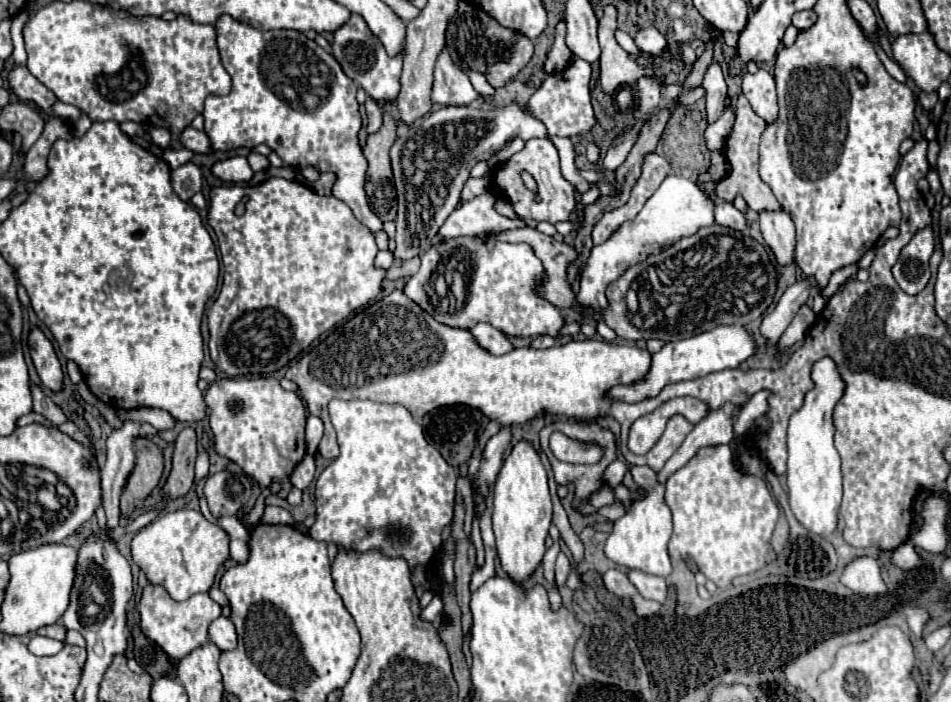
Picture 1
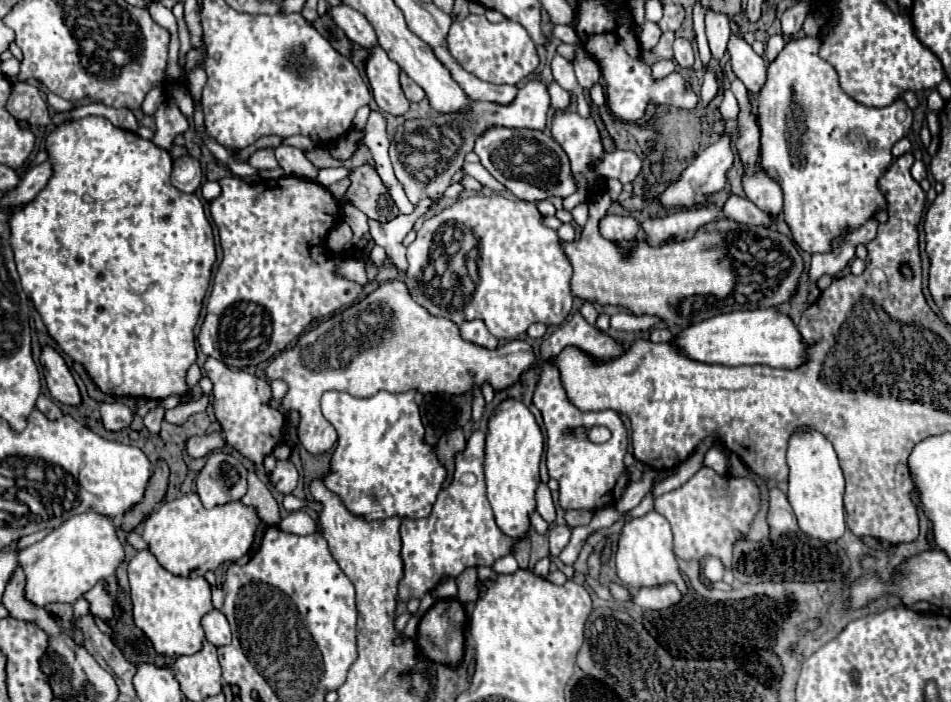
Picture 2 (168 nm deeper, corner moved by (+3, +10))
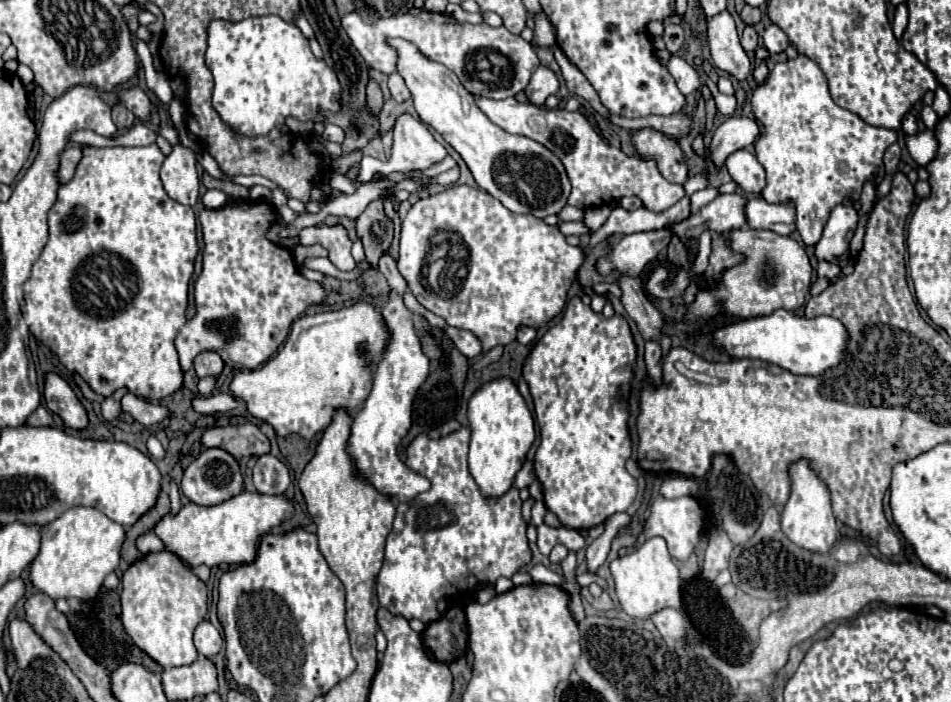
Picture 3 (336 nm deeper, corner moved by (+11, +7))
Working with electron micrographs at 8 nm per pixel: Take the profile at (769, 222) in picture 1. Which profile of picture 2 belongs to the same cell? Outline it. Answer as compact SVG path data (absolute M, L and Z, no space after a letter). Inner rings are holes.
M763 170L755 176L743 176L743 188L747 198L763 208L769 216L779 216L783 212L783 192L781 186L771 180Z

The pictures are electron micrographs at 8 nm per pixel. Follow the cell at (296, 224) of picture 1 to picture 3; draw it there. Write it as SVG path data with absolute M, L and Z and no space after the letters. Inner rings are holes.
M231 203L221 209L203 209L199 215L201 231L203 231L203 269L195 281L195 315L175 337L175 349L179 353L181 369L187 373L191 369L191 361L197 353L211 349L219 353L225 365L243 369L257 369L265 363L277 347L287 339L291 323L315 303L325 299L325 291L319 283L305 279L289 249L283 249L271 243L265 233L275 221L275 211L269 203Z

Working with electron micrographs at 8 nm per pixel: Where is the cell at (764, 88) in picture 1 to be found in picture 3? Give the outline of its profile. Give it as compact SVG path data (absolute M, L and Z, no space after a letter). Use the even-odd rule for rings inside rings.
M725 9L719 15L705 17L705 23L707 23L707 37L715 65L731 73L735 79L745 81L745 77L751 71L751 65L747 53L739 43L739 35L731 13Z

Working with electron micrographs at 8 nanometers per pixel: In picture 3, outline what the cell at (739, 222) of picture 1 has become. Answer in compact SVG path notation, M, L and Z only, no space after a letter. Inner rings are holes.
M763 197L749 199L745 207L747 223L751 229L771 229L779 235L791 235L795 227L795 205L787 203L767 203Z

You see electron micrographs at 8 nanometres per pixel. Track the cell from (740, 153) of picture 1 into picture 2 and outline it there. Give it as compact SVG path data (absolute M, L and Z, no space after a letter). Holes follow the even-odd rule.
M741 80L731 82L731 92L735 94L739 102L739 116L737 116L737 138L735 138L735 148L741 158L741 164L745 168L747 176L753 176L759 172L759 124L757 116L751 110L749 102L749 92L743 86Z

